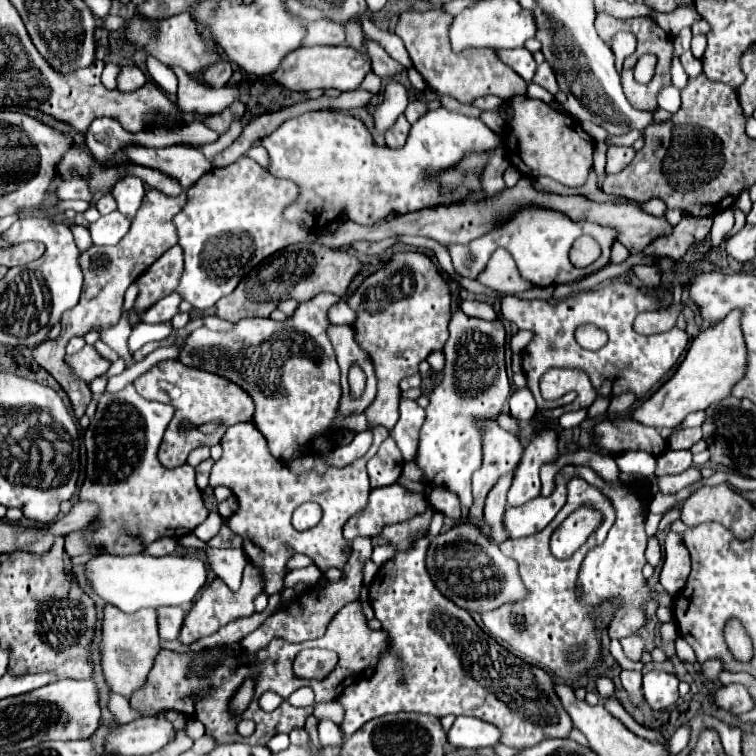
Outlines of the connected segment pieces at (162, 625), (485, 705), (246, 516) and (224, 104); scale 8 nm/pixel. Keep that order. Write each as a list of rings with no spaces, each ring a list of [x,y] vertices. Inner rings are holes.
[[[159,607],[159,635],[165,641],[173,641],[179,637],[179,631],[185,621],[185,609],[181,607]]]
[[[421,537],[415,541],[411,551],[397,553],[393,559],[381,565],[369,587],[369,603],[375,611],[375,617],[381,621],[383,631],[387,631],[389,635],[389,645],[381,653],[373,677],[363,677],[357,683],[351,683],[339,697],[345,707],[345,719],[341,723],[345,735],[353,735],[359,727],[375,717],[405,711],[435,717],[469,715],[483,719],[497,725],[503,733],[501,743],[515,749],[537,745],[549,737],[569,737],[569,715],[565,713],[559,697],[553,691],[549,673],[515,657],[487,633],[483,639],[483,629],[473,621],[473,617],[465,609],[457,607],[451,599],[441,595],[441,591],[437,591],[425,567],[425,551],[429,549],[429,543],[429,537]]]
[[[239,423],[227,429],[225,437],[221,439],[223,457],[213,465],[211,471],[211,487],[225,485],[233,491],[233,495],[237,495],[239,509],[229,517],[229,527],[243,539],[243,551],[251,563],[263,571],[263,591],[267,595],[283,591],[283,577],[291,557],[289,551],[283,549],[285,543],[297,553],[309,555],[323,573],[329,567],[343,569],[343,527],[353,515],[359,515],[367,507],[371,487],[365,465],[389,435],[385,427],[375,427],[373,445],[367,455],[343,469],[329,469],[323,475],[315,471],[293,475],[283,461],[269,453],[265,437],[255,429],[253,423]],[[307,501],[321,505],[323,519],[307,531],[295,531],[291,525],[291,513]]]
[[[172,66],[172,70],[178,77],[177,105],[181,113],[195,113],[195,115],[217,115],[223,109],[227,109],[231,103],[239,99],[237,87],[225,85],[225,87],[211,87],[203,81],[191,79],[191,76],[182,68]]]

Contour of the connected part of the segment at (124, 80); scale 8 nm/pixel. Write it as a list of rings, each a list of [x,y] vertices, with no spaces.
[[[123,67],[117,75],[117,91],[121,93],[131,93],[135,91],[137,87],[145,85],[145,75],[139,67]]]

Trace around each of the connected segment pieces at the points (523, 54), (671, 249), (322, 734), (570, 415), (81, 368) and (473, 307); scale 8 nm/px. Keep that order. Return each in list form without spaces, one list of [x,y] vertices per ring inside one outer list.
[[[525,47],[501,49],[501,51],[497,51],[497,55],[499,55],[501,61],[505,61],[505,65],[509,65],[521,77],[533,77],[535,71],[537,71],[537,63]]]
[[[685,215],[679,225],[671,229],[669,235],[661,235],[645,247],[645,255],[653,257],[671,257],[671,259],[681,259],[691,245],[705,241],[709,229],[711,229],[713,219],[711,217],[693,217]]]
[[[323,719],[319,721],[319,741],[323,747],[335,747],[341,743],[341,733],[339,733],[339,727],[331,721],[331,719]]]
[[[580,409],[579,411],[564,413],[559,418],[559,424],[562,428],[569,429],[580,425],[587,416],[587,409]]]
[[[85,345],[75,355],[67,355],[67,363],[71,365],[73,373],[79,375],[87,383],[91,383],[95,377],[103,375],[111,367],[111,363],[105,361],[105,357],[101,357],[97,353],[97,349],[91,347],[91,345]]]
[[[463,301],[463,303],[461,303],[461,309],[463,309],[467,315],[481,317],[481,319],[485,319],[485,321],[497,319],[495,309],[493,309],[489,303],[483,303],[483,301]]]

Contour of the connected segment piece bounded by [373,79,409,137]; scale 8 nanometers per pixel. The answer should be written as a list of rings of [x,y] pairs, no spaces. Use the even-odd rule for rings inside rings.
[[[389,79],[383,91],[383,101],[377,105],[373,113],[373,123],[381,137],[385,135],[387,127],[393,127],[395,119],[405,111],[407,103],[409,103],[407,89],[397,79]]]

